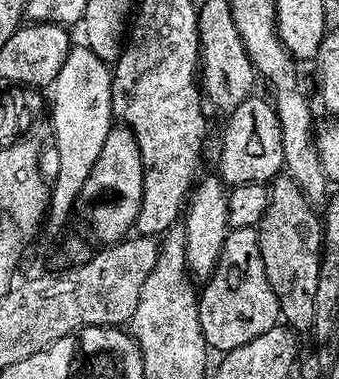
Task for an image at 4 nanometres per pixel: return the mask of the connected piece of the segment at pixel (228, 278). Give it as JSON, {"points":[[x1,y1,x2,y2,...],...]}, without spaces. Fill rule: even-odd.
{"points":[[253,228,229,229,216,266,203,286,199,295,200,323,204,339,213,351,242,348,242,344,250,344,254,336,262,336,262,332,281,321,278,298,263,268,259,236]]}

